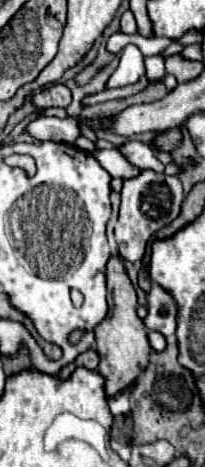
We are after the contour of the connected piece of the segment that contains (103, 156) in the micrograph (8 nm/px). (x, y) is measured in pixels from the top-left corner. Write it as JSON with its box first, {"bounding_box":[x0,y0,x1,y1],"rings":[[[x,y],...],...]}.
{"bounding_box":[94,149,142,179],"rings":[[[96,149],[94,155],[98,157],[98,161],[102,163],[102,167],[112,177],[120,177],[120,179],[126,179],[128,177],[128,179],[132,179],[132,177],[138,177],[142,173],[142,169],[136,167],[136,165],[132,165],[126,159],[126,155],[122,151],[118,151],[118,149],[104,149],[104,151]]]}

